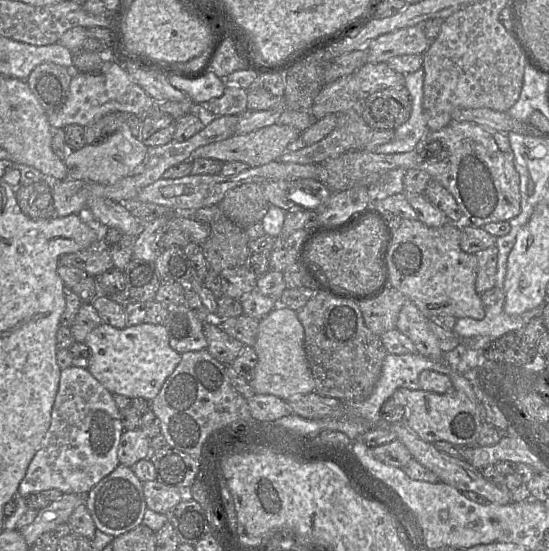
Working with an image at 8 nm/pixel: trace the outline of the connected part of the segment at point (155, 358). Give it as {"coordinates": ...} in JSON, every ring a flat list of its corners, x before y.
{"coordinates":[[144,322,118,329,102,323,84,343,90,348,90,373,112,394,130,399,153,400,181,361,181,354,171,348,166,327,161,324]]}

